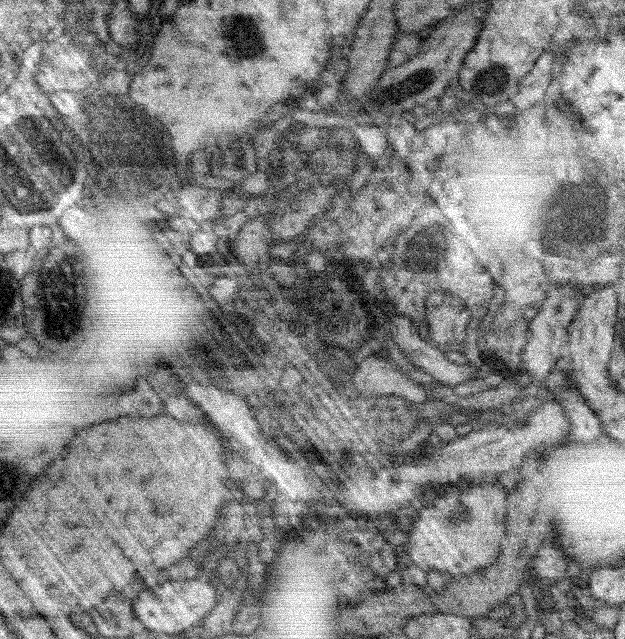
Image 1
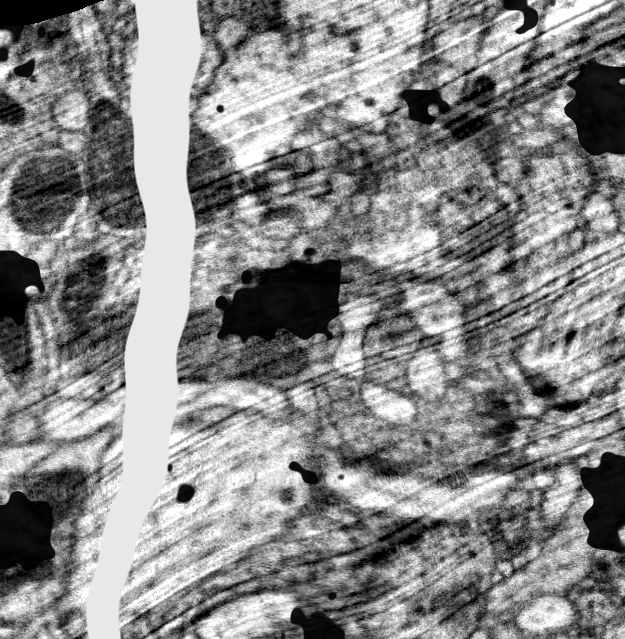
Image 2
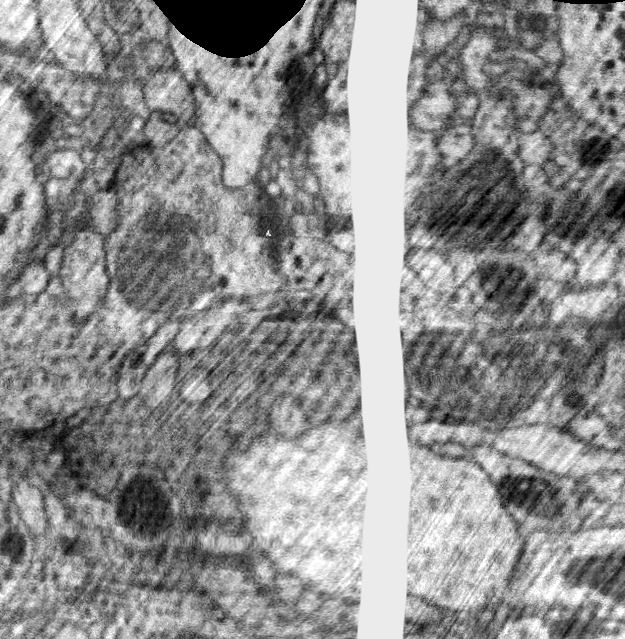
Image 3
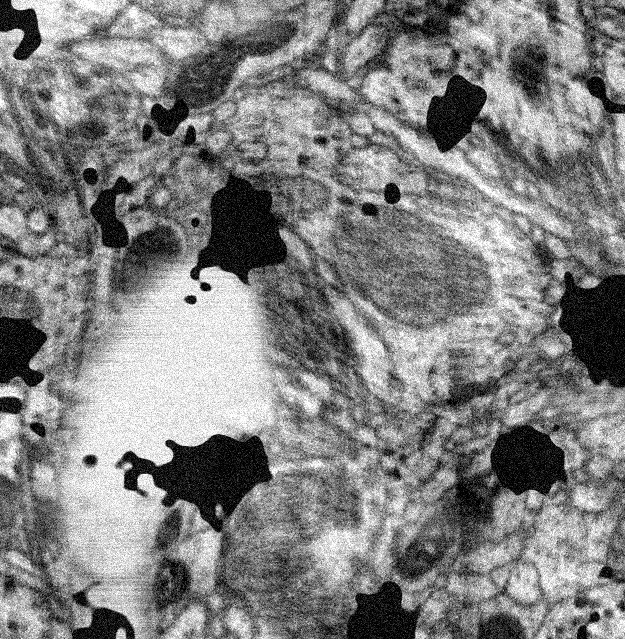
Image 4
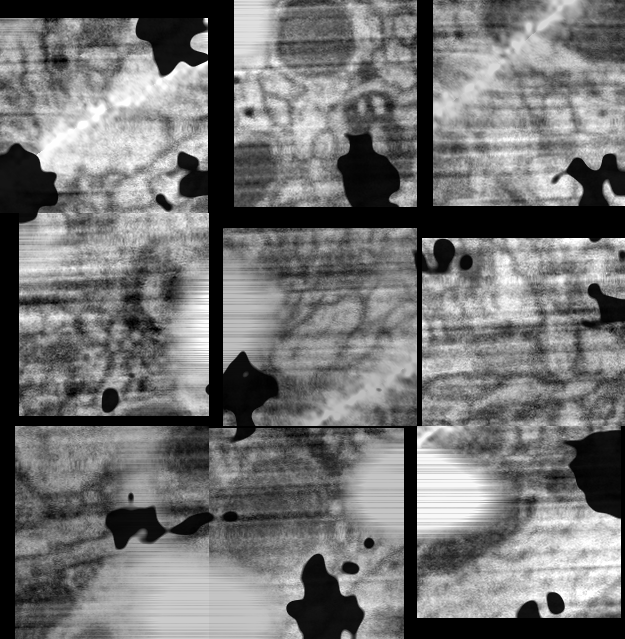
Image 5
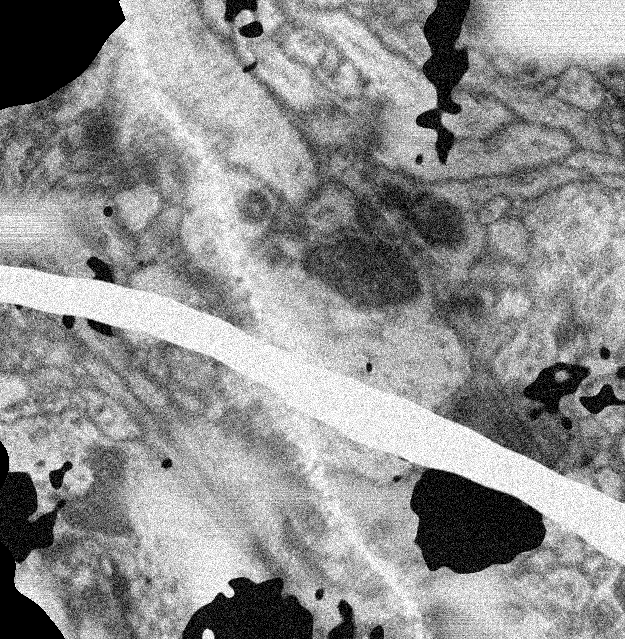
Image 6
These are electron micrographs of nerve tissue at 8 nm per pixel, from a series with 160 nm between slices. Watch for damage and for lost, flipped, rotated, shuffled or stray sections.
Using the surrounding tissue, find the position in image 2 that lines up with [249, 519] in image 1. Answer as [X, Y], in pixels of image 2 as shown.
[325, 534]

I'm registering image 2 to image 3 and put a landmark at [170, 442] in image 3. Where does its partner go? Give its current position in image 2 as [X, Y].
[405, 397]

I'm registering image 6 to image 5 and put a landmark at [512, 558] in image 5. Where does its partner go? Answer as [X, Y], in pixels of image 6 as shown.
[330, 317]

